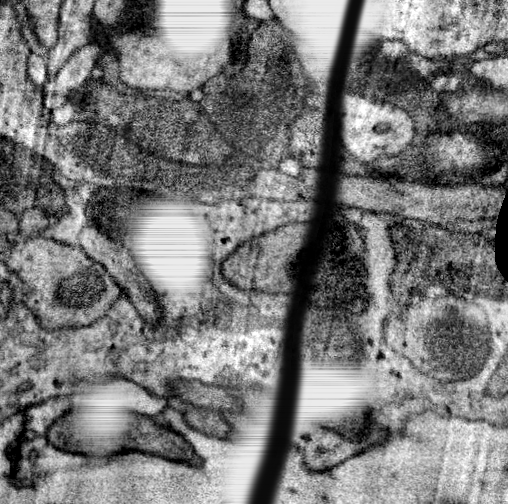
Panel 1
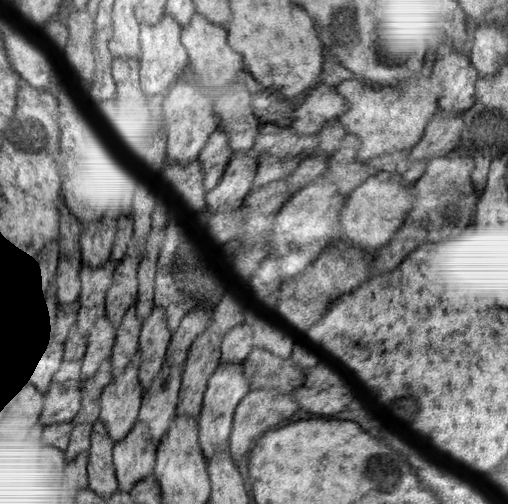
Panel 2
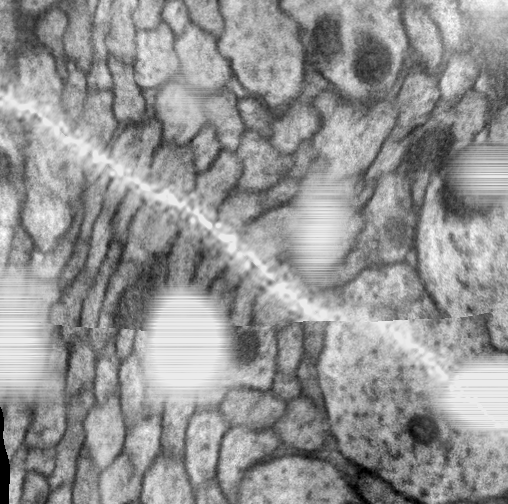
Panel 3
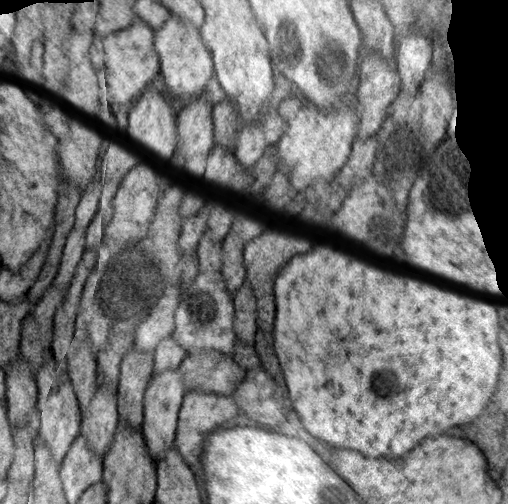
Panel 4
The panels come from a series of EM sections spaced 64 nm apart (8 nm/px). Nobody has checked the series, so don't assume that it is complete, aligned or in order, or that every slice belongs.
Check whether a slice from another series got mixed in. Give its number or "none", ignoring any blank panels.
1

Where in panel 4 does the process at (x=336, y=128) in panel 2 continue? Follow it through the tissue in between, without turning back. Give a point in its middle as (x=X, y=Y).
(x=265, y=168)

